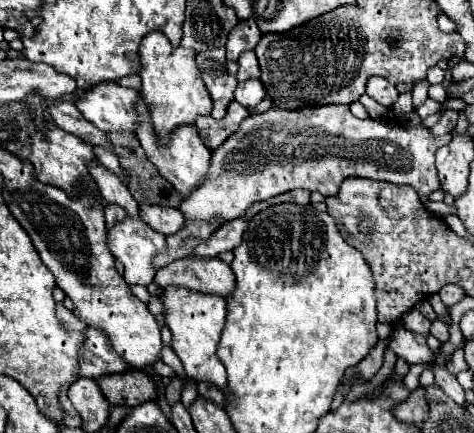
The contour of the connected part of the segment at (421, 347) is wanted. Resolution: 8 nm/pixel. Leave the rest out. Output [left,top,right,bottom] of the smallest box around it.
[388,328,434,366]

